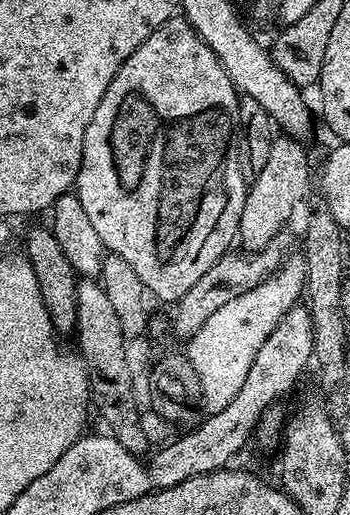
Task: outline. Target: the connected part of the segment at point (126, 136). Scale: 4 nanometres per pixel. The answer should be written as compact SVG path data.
M181 16L170 18L118 70L118 74L108 84L104 92L104 100L100 100L100 108L92 116L88 124L88 132L84 136L84 148L82 149L82 167L78 173L76 183L76 193L80 204L84 204L84 212L88 212L88 217L92 219L92 224L96 232L100 235L103 247L109 253L116 256L124 256L128 264L132 264L132 269L136 276L140 276L142 285L146 287L151 295L154 294L162 302L177 303L178 299L216 264L235 245L240 228L240 216L244 212L244 200L248 189L248 180L242 174L242 169L238 163L238 147L236 145L236 127L238 126L238 104L240 101L240 91L232 84L228 72L220 64L216 52L204 44L204 40L190 27L189 22Z

